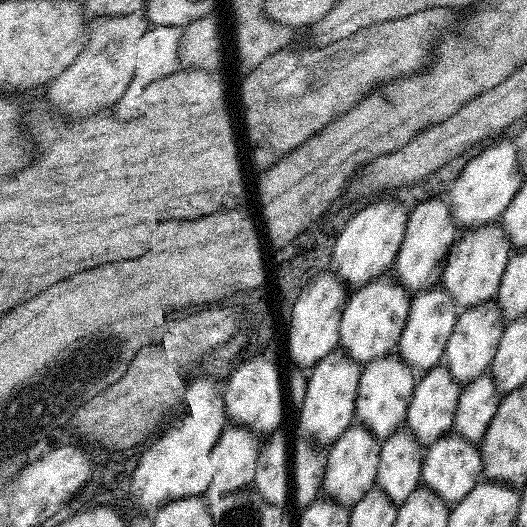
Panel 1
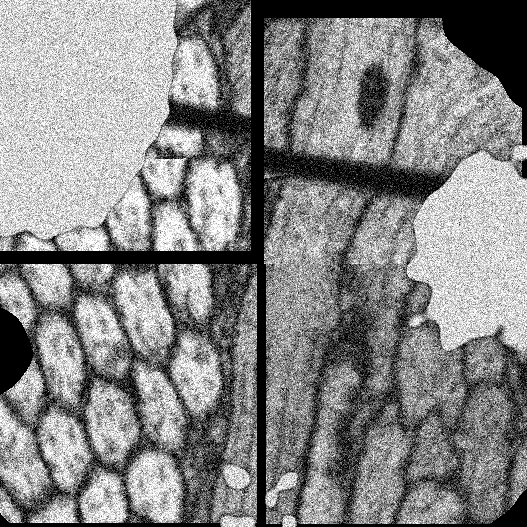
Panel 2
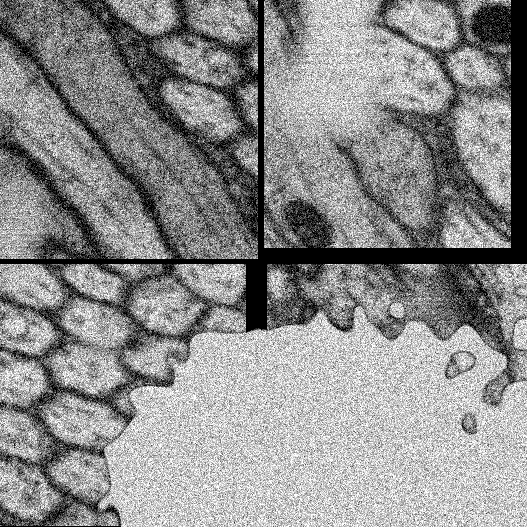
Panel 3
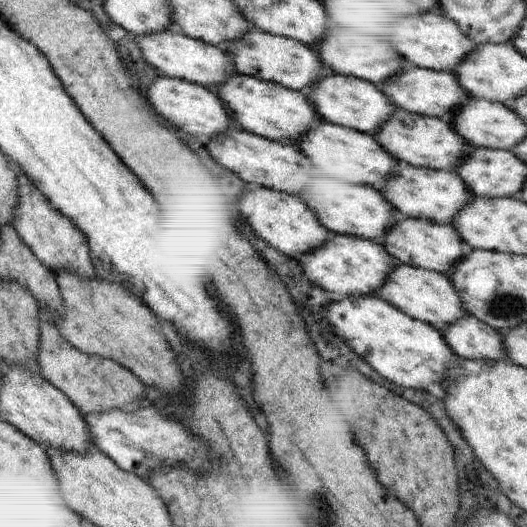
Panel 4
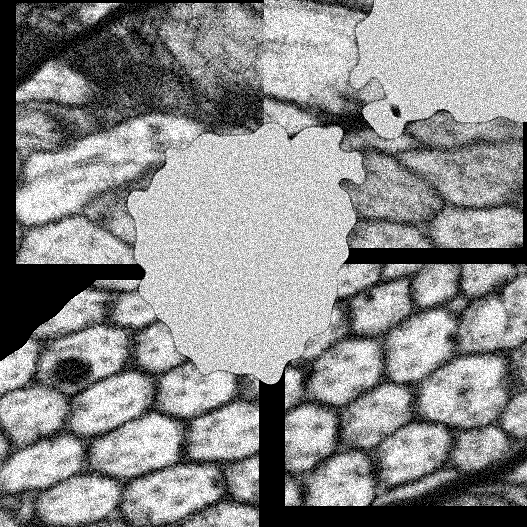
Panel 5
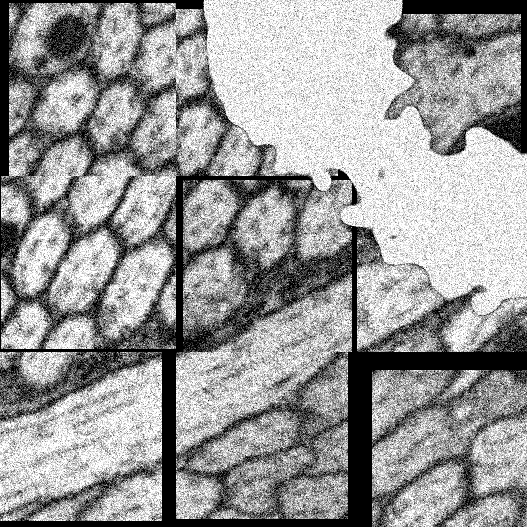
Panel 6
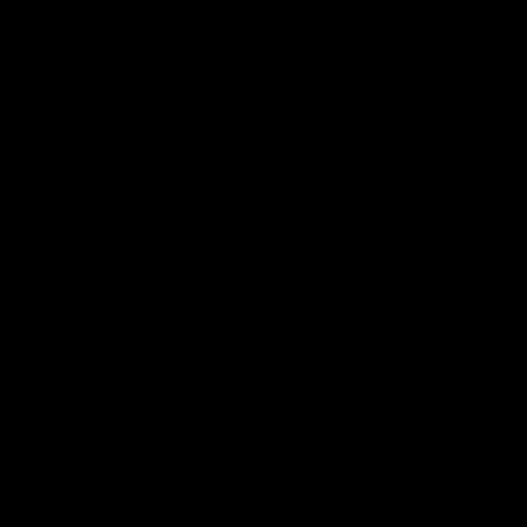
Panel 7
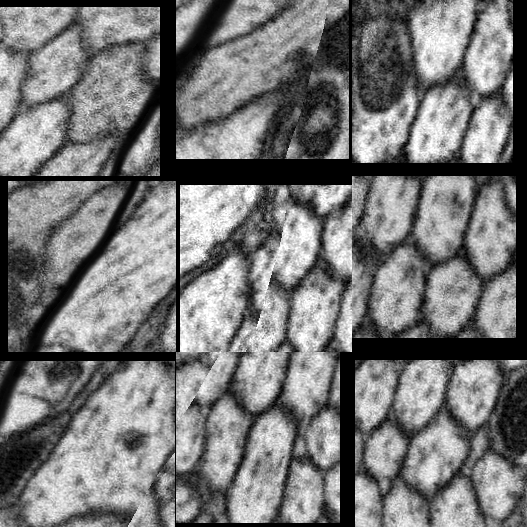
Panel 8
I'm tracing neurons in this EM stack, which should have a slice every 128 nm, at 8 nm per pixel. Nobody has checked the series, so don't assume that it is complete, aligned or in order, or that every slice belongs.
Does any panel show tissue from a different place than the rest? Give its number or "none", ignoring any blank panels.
none

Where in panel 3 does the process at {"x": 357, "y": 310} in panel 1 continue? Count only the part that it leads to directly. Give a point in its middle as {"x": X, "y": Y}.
{"x": 6, "y": 379}

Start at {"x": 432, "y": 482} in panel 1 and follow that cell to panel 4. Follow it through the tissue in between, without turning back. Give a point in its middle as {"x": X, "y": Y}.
{"x": 430, "y": 41}

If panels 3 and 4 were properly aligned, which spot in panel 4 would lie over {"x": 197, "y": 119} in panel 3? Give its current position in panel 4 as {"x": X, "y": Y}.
{"x": 203, "y": 124}

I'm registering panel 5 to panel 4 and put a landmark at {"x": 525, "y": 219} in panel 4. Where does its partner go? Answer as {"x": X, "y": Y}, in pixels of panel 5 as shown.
{"x": 455, "y": 312}

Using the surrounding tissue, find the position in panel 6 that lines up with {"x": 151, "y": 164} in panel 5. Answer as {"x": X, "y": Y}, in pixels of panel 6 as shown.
{"x": 488, "y": 325}

